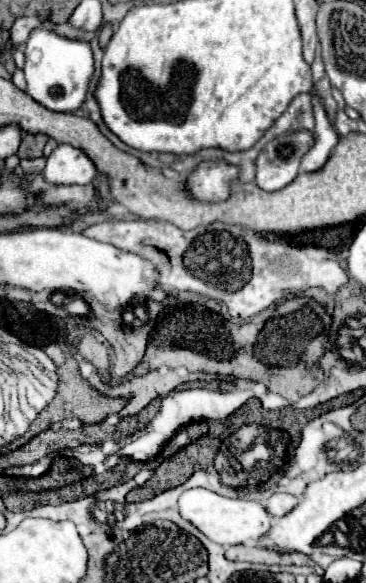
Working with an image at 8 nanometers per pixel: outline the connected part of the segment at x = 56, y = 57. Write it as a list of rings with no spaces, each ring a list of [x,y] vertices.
[[[33,30],[25,44],[25,80],[27,94],[41,106],[53,112],[75,112],[87,92],[89,78],[93,74],[93,54],[87,42],[67,40],[49,30]]]

